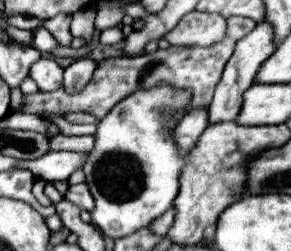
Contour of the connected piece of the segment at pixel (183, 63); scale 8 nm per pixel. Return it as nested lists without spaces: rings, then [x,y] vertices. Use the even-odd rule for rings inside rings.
[[[228,18],[228,34],[222,42],[208,46],[208,48],[200,48],[200,46],[170,46],[166,50],[156,50],[152,54],[140,54],[140,56],[118,56],[118,58],[104,58],[98,62],[98,68],[94,72],[94,78],[90,80],[90,84],[86,84],[86,88],[82,88],[82,92],[76,94],[68,94],[66,88],[58,88],[52,92],[34,92],[30,96],[24,96],[22,108],[18,112],[26,112],[26,114],[56,114],[56,116],[66,116],[70,112],[88,112],[94,114],[96,118],[106,116],[106,112],[118,104],[122,98],[126,98],[128,94],[140,90],[140,88],[150,88],[158,82],[166,82],[174,88],[190,88],[192,90],[192,104],[190,108],[196,106],[208,106],[214,94],[214,88],[222,76],[222,70],[226,66],[226,62],[230,60],[232,52],[234,52],[234,44],[244,38],[250,30],[256,28],[256,22],[250,18]]]

